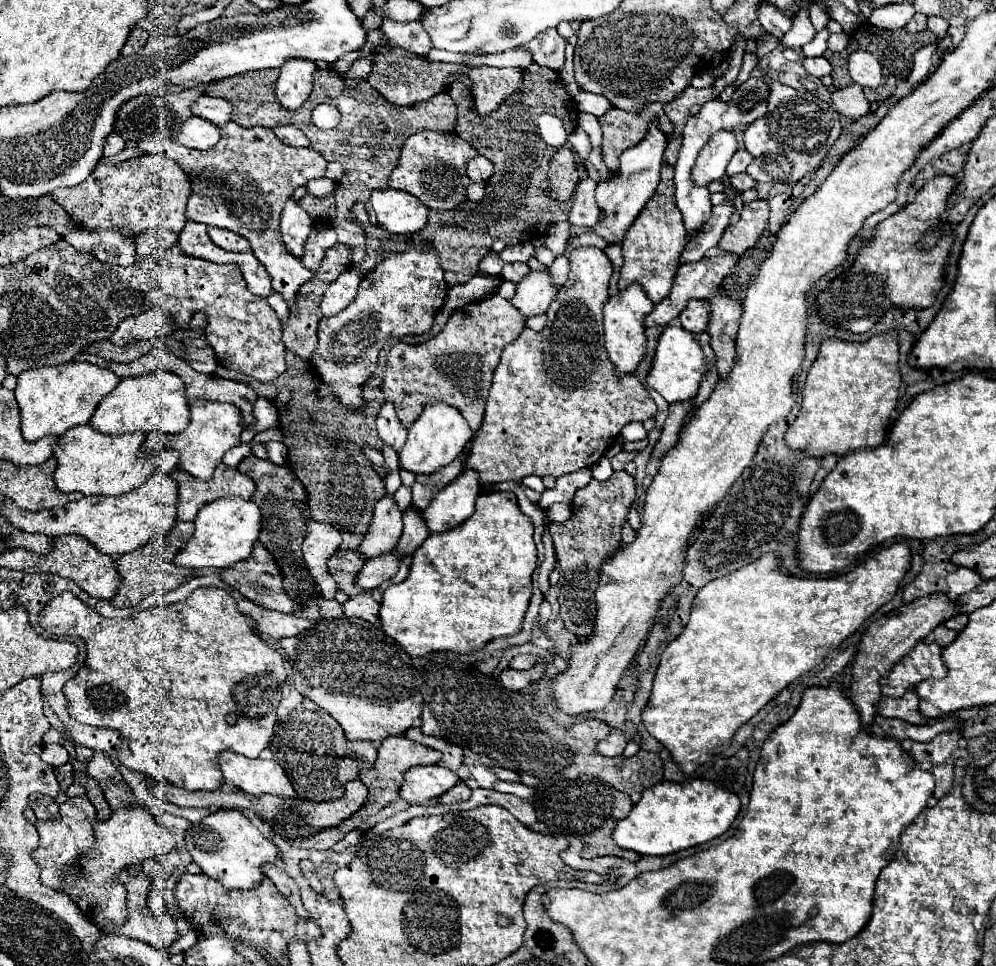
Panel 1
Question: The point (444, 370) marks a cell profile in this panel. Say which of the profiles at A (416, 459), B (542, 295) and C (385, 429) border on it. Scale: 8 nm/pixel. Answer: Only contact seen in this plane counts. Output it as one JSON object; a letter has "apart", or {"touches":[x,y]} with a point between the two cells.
{"A":{"touches":[449,405]},"B":{"touches":[517,309]},"C":{"touches":[396,414]}}

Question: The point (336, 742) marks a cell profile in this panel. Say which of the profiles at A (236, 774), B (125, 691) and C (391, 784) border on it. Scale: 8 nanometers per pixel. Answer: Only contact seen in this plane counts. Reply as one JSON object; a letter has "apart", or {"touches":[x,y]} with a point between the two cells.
{"A":{"touches":[286,775]},"B":{"touches":[272,731]},"C":{"touches":[372,765]}}

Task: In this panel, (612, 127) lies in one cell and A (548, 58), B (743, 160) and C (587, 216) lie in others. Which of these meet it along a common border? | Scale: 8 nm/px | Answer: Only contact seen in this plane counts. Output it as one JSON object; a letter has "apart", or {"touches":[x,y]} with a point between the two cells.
{"A":"apart","B":"apart","C":"apart"}

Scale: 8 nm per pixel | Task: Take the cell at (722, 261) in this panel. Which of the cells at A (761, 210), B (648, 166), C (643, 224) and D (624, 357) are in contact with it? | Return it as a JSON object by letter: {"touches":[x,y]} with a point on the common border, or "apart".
{"A":{"touches":[730,253]},"B":"apart","C":{"touches":[670,286]},"D":{"touches":[646,315]}}

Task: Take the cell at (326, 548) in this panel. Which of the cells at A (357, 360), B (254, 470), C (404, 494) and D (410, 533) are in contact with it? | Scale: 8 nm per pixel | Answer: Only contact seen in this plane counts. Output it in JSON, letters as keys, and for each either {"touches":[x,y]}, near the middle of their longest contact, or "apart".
{"A":"apart","B":{"touches":[308,567]},"C":"apart","D":"apart"}

